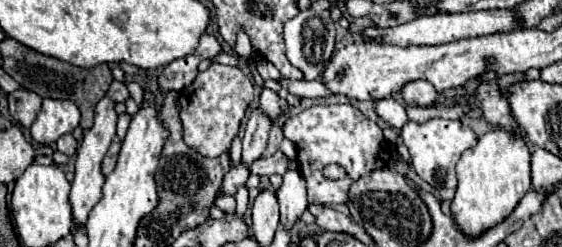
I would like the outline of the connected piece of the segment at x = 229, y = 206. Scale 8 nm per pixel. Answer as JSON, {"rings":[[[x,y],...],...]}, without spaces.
{"rings":[[[219,193],[219,197],[215,199],[215,205],[221,209],[221,211],[235,211],[235,197],[233,195],[225,195],[225,193]]]}

